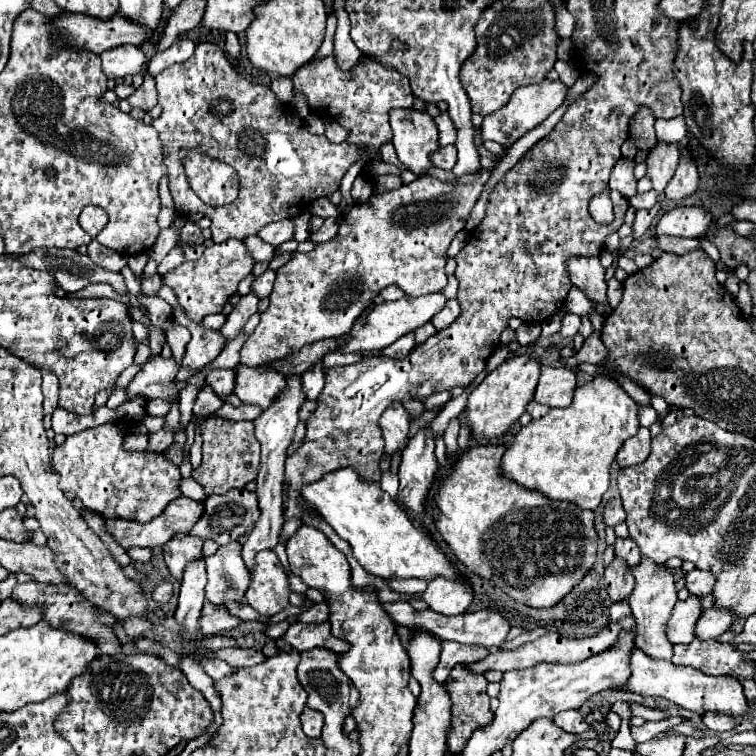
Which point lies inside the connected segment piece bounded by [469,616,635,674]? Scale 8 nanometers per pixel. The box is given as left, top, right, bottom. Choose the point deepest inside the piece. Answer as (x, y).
(551, 647)

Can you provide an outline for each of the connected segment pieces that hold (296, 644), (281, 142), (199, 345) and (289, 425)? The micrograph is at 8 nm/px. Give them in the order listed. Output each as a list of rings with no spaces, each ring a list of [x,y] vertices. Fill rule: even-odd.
[[[295,622],[289,626],[289,630],[281,636],[293,650],[303,652],[303,650],[311,650],[311,648],[327,648],[335,654],[343,654],[349,650],[347,642],[335,638],[331,634],[331,626],[329,622],[323,624],[305,624],[305,622]]]
[[[201,42],[197,44],[193,56],[185,60],[183,64],[175,64],[163,74],[155,76],[157,80],[157,92],[159,92],[159,104],[163,108],[161,116],[153,120],[153,128],[159,132],[159,142],[163,148],[165,156],[165,166],[169,174],[169,190],[175,202],[175,210],[181,216],[189,214],[203,214],[211,220],[211,234],[213,242],[225,242],[229,238],[247,238],[265,224],[271,222],[281,222],[281,220],[291,220],[299,216],[301,212],[309,210],[311,202],[329,196],[339,188],[339,182],[347,168],[361,156],[361,148],[349,146],[347,142],[341,144],[331,144],[325,136],[315,136],[311,134],[299,116],[293,114],[283,102],[275,98],[269,86],[263,84],[253,84],[241,76],[237,76],[235,68],[231,62],[225,58],[225,52],[211,42]],[[181,150],[201,150],[207,156],[231,164],[235,172],[239,174],[241,188],[239,196],[235,202],[227,206],[209,206],[197,198],[197,194],[191,190],[187,174],[183,170],[183,160],[179,160]]]
[[[163,285],[157,296],[163,298],[167,303],[172,306],[172,315],[178,323],[181,323],[191,332],[191,342],[187,344],[185,356],[181,366],[189,368],[189,370],[199,370],[205,364],[209,364],[213,358],[219,356],[219,352],[225,348],[223,338],[219,338],[217,330],[209,330],[197,322],[190,320],[183,309],[179,306],[177,298],[172,289]]]
[[[299,376],[297,378],[287,378],[287,390],[283,392],[283,398],[275,402],[275,406],[269,406],[261,416],[253,420],[255,424],[255,438],[261,442],[261,468],[257,476],[257,500],[259,500],[259,520],[255,522],[255,528],[247,536],[247,542],[243,544],[243,560],[249,568],[249,572],[255,570],[255,556],[263,550],[271,550],[277,546],[281,528],[283,528],[283,500],[281,500],[281,484],[283,484],[283,464],[287,456],[287,446],[293,440],[295,426],[297,426],[297,410],[303,402],[303,392],[299,386]]]

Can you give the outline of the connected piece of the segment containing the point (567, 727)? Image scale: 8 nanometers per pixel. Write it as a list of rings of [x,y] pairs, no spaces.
[[[565,710],[565,712],[559,712],[553,722],[563,728],[565,732],[571,732],[571,734],[581,734],[585,730],[589,730],[589,726],[585,724],[585,720],[581,718],[581,714],[577,710]]]

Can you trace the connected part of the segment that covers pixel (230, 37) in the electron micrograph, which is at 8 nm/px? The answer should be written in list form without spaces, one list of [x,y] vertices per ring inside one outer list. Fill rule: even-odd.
[[[227,34],[227,42],[225,42],[225,50],[227,50],[227,54],[231,56],[231,58],[239,58],[239,54],[241,54],[241,44],[239,44],[239,38],[235,36],[235,34]]]

